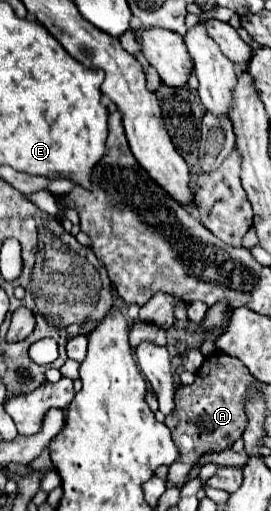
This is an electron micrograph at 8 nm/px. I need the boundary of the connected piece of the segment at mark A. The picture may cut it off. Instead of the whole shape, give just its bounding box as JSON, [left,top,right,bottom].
[165,353,253,489]

